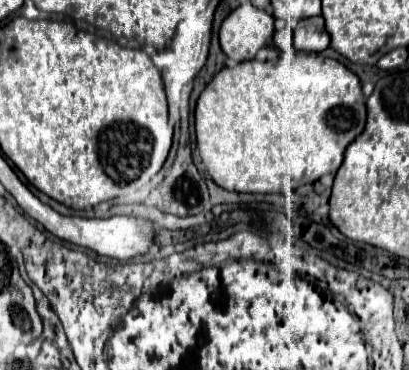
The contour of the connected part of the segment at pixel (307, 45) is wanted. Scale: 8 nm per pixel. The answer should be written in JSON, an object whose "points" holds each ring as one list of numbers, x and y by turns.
{"points":[[307,17,295,27,295,49,305,53,319,53,329,47,329,35,321,17]]}

